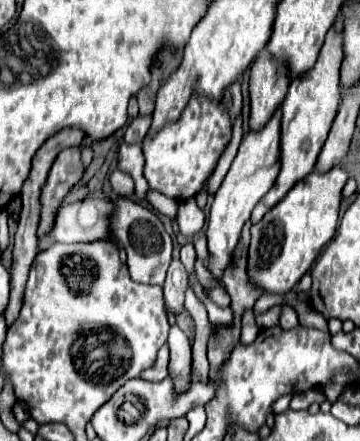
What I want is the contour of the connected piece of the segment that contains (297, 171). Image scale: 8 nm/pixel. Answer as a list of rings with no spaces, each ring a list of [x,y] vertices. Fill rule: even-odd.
[[[330,28],[326,34],[326,42],[320,50],[318,62],[310,72],[304,72],[302,76],[296,76],[290,82],[288,94],[282,102],[282,170],[274,182],[274,186],[268,190],[268,194],[256,204],[252,212],[252,222],[260,222],[262,216],[274,208],[288,190],[302,178],[306,178],[314,170],[314,162],[324,146],[324,140],[330,132],[332,120],[336,116],[340,94],[338,92],[338,80],[340,80],[340,64],[342,64],[342,34],[336,28]]]

